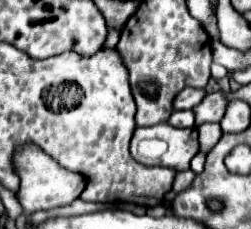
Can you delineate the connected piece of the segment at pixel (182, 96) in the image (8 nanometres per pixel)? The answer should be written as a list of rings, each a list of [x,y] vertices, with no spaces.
[[[186,87],[182,89],[176,97],[174,97],[174,109],[192,109],[194,105],[198,105],[204,97],[204,89],[194,89],[194,87]]]

